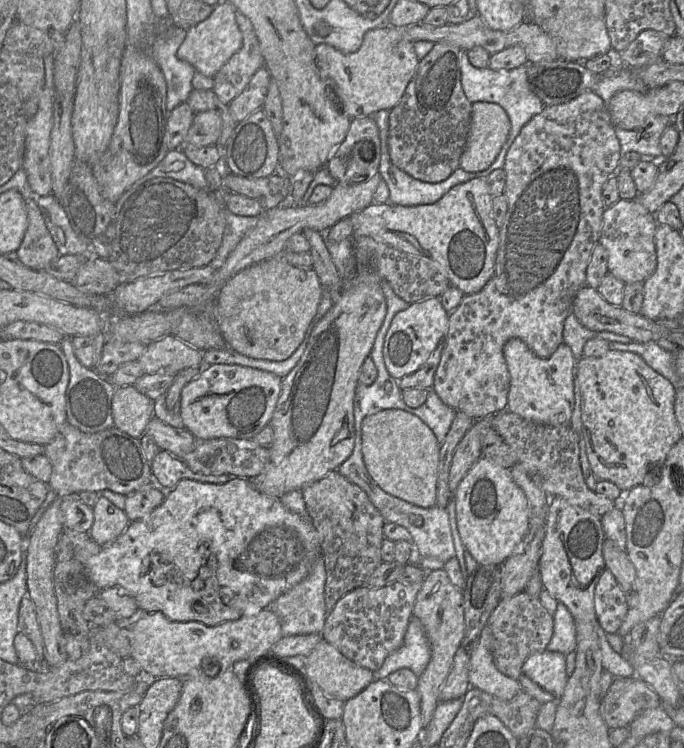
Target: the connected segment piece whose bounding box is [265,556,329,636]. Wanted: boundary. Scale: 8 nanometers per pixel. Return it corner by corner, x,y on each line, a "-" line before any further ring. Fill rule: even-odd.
320,556
314,561
309,573
303,580
282,593
265,608
271,610
278,617
282,636
322,633
327,614
329,613
324,599
325,581
325,564
323,557

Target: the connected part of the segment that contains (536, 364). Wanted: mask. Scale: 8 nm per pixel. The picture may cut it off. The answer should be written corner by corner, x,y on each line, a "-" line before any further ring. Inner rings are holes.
511,338
503,346
503,355
510,377
507,410
548,426
570,425
577,363
571,348
563,342
550,357
540,358
522,340

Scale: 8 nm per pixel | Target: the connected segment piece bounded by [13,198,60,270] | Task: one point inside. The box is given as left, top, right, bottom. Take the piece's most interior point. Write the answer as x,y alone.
38,250

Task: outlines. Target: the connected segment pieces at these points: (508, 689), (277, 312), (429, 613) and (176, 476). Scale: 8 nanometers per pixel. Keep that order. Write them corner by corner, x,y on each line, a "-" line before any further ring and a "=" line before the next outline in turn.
486,625
474,645
469,663
469,684
501,700
510,700
521,690
519,682
501,673
492,657
493,634
=
279,257
249,266
231,277
216,295
219,330
230,349
254,359
283,361
303,341
323,295
323,287
312,268
292,266
=
444,568
426,573
421,589
416,596
413,616
421,621
431,649
430,661
418,676
416,688
420,696
420,716
424,732
432,720
439,703
441,687
452,667
455,653
464,636
463,592
452,584
=
160,450
154,459
150,462
151,472
156,478
156,480
163,486
174,488
177,483
182,479
197,480
200,482
223,484
229,481
232,477
228,474
212,475
212,474
202,474
192,471
180,458
175,457
171,453
165,450

